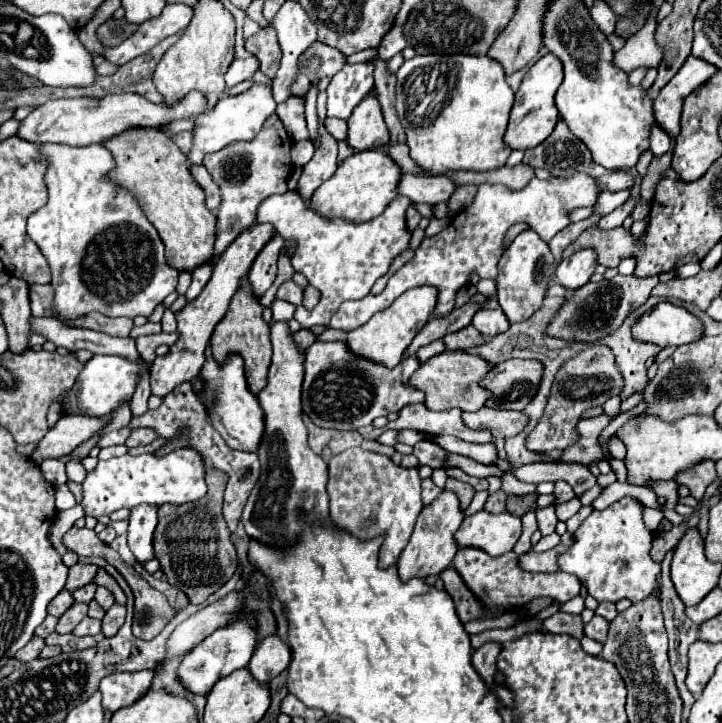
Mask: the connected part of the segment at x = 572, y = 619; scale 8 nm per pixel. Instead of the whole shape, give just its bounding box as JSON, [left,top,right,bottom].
[542,613,584,639]

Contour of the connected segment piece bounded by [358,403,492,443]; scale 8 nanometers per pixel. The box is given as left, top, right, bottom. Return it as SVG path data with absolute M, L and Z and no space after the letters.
M422 403L406 405L404 409L400 409L398 419L390 421L383 428L376 428L373 424L370 424L358 431L364 439L372 440L377 439L384 431L389 429L398 431L414 429L414 431L424 433L424 435L454 435L454 437L458 437L462 441L476 441L476 443L492 441L490 429L474 431L474 429L466 427L466 423L462 421L462 411L460 409L430 411Z

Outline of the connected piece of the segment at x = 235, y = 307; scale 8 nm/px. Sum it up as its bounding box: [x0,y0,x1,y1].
[210,277,272,395]

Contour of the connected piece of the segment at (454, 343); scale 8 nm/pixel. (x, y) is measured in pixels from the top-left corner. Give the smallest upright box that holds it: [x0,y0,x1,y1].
[442,325,484,349]

